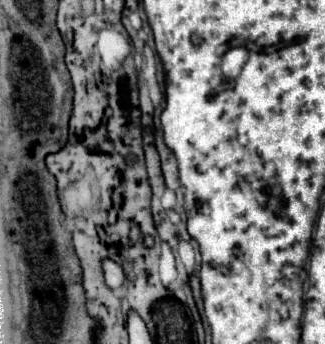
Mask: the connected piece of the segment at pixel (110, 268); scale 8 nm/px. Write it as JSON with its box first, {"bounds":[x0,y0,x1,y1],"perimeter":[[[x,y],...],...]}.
{"bounds":[103,260,125,290],"perimeter":[[[103,260],[103,272],[105,272],[105,284],[113,290],[125,282],[125,274],[123,274],[121,266],[115,264],[113,260]]]}

